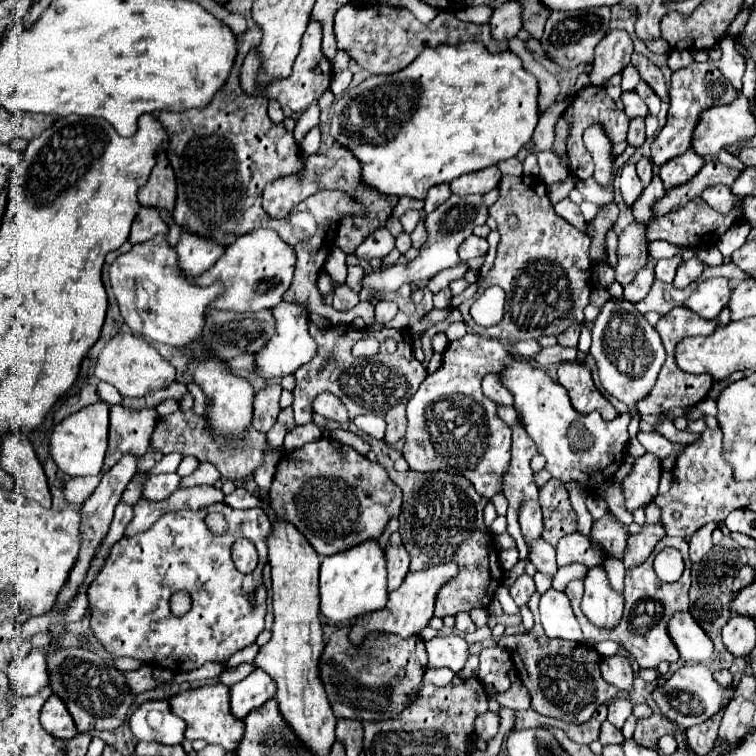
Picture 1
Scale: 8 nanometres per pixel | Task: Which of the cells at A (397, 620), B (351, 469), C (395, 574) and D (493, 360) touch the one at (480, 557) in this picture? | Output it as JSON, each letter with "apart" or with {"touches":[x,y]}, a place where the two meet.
{"A":{"touches":[444,583]},"B":{"touches":[399,489]},"C":{"touches":[409,556]},"D":{"touches":[454,473]}}

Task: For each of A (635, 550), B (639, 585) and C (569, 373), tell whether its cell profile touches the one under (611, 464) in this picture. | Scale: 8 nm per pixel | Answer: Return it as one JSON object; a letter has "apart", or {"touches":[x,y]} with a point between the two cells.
{"A":"apart","B":"apart","C":{"touches":[581,412]}}

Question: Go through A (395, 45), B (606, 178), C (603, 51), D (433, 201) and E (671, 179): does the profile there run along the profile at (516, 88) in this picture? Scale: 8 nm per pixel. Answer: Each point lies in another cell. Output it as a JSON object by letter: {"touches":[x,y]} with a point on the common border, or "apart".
{"A":{"touches":[437,46]},"B":"apart","C":"apart","D":{"touches":[434,185]},"E":"apart"}

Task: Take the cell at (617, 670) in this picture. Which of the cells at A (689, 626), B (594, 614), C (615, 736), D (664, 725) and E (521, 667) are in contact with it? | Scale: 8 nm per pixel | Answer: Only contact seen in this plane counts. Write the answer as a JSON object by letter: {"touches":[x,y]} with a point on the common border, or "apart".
{"A":"apart","B":"apart","C":"apart","D":"apart","E":{"touches":[604,678]}}

